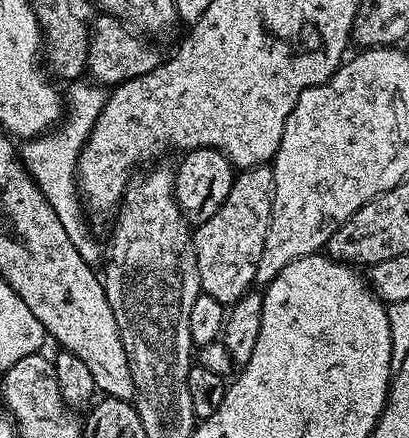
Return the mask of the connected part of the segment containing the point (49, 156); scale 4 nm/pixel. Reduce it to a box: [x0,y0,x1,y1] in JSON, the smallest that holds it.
[28,77,108,265]

